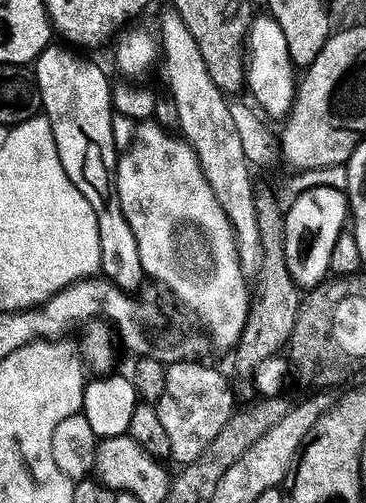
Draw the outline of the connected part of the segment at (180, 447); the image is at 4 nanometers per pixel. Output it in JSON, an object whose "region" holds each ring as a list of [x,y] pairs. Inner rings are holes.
{"region":[[[207,362],[172,364],[167,369],[167,376],[165,394],[157,403],[157,409],[169,433],[174,462],[186,466],[201,459],[229,420],[234,418],[237,411],[235,392],[230,382]],[[210,412],[211,420],[203,420]]]}

